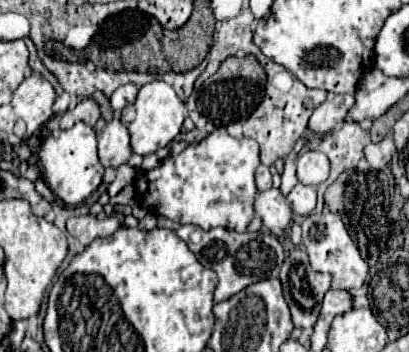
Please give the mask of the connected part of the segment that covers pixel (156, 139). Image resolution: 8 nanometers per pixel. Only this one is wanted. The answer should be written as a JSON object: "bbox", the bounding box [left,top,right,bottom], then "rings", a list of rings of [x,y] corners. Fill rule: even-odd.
{"bbox":[122,80,186,154],"rings":[[[154,80],[150,84],[144,84],[138,90],[138,98],[134,104],[122,110],[122,124],[130,132],[130,146],[136,154],[154,154],[156,150],[164,148],[170,140],[174,140],[182,128],[182,122],[186,118],[186,106],[176,96],[174,88],[162,80]]]}

